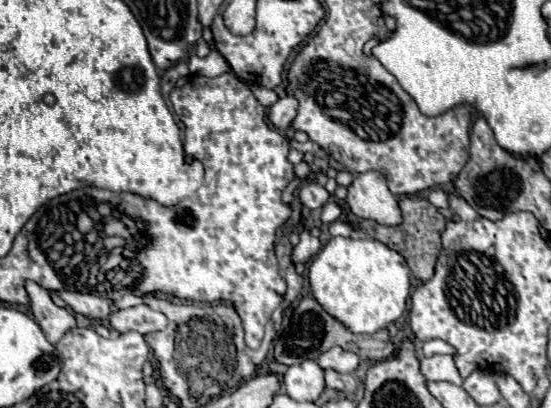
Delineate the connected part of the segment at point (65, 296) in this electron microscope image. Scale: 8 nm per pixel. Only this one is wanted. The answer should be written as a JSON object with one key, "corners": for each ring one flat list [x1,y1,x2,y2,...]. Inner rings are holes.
{"corners":[[58,292,62,300,76,312,84,314,88,318,96,320,106,320,110,318,110,302,102,296,92,296,92,294,80,294,80,292]]}

